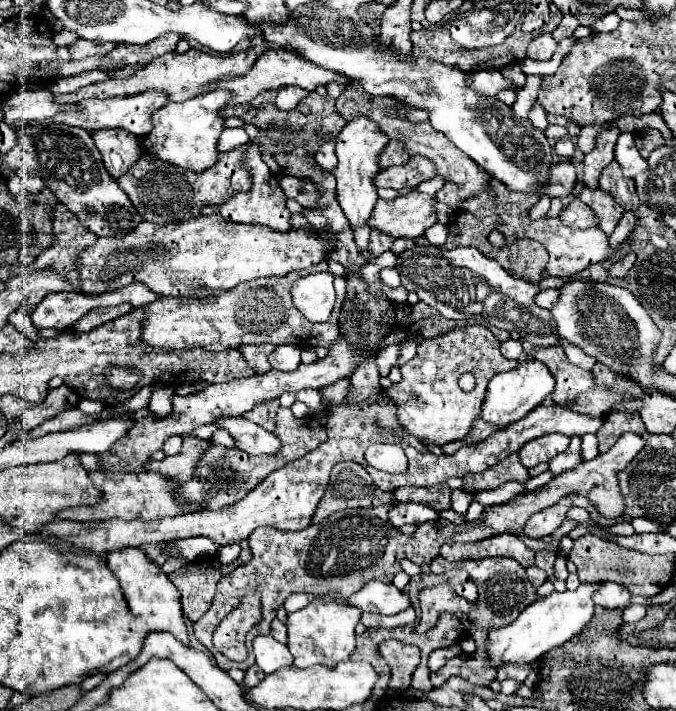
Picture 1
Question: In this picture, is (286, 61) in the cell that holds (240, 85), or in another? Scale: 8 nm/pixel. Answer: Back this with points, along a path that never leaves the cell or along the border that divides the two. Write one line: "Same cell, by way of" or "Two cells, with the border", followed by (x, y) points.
Same cell, by way of (264, 76)

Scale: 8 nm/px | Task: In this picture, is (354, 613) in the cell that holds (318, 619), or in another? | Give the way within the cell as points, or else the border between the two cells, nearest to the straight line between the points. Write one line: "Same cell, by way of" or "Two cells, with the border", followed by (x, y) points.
Same cell, by way of (335, 616)

